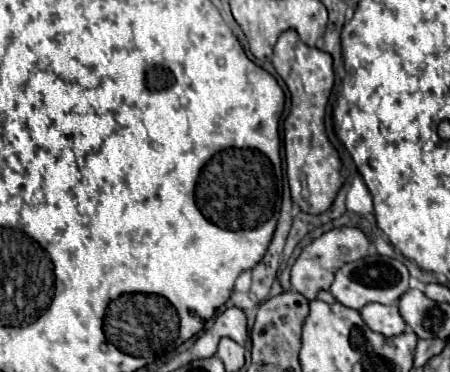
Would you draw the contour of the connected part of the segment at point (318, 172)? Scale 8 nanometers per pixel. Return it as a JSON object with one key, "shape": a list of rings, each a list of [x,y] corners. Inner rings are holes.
{"shape":[[[286,29],[278,43],[274,45],[272,57],[276,73],[288,85],[292,97],[290,115],[284,121],[284,149],[286,149],[286,173],[292,191],[292,201],[304,213],[324,213],[340,187],[344,185],[344,177],[340,173],[342,161],[334,145],[330,143],[324,127],[324,115],[330,91],[334,87],[334,69],[332,69],[332,55],[320,51],[316,47],[308,47],[300,41],[294,29]]]}

